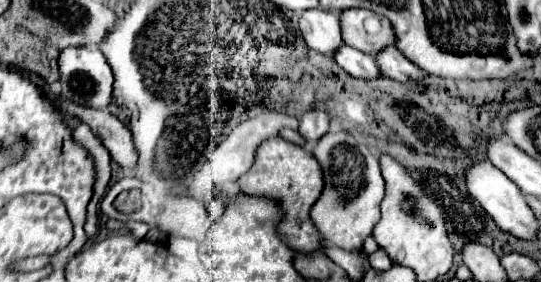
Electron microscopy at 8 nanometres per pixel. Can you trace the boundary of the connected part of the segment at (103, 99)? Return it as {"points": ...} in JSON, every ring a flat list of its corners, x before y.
{"points":[[68,47,60,53,58,63,60,63,60,85,62,85,60,95,64,99,92,109,108,107,112,99,114,75,104,53,98,47]]}

